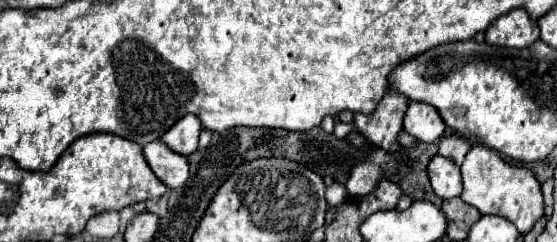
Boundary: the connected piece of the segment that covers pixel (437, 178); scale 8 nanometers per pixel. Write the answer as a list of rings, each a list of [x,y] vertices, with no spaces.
[[[433,156],[429,164],[429,180],[431,188],[441,200],[457,198],[461,194],[461,172],[451,160],[443,156]]]

